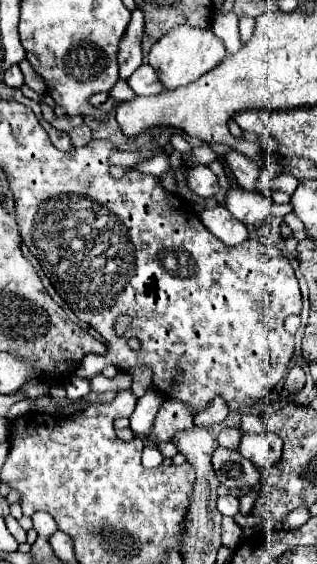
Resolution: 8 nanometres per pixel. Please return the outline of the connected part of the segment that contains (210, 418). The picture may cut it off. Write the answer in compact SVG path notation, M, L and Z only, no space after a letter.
M215 397L205 411L201 411L201 413L195 415L195 425L215 425L215 423L223 423L225 417L227 417L227 413L229 413L229 409L227 409L225 401L221 397Z

